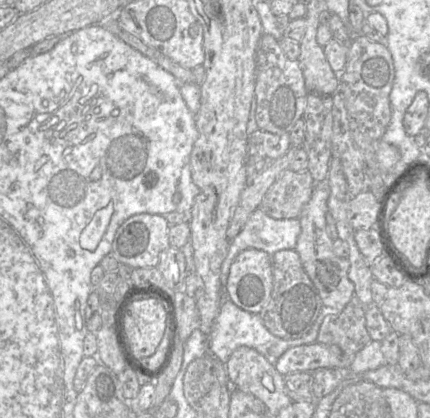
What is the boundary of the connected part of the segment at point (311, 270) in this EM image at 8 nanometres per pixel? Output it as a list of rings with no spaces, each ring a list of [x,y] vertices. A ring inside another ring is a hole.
[[[327,180],[315,183],[311,199],[299,216],[301,233],[297,239],[295,250],[300,256],[305,272],[318,289],[323,305],[343,310],[354,296],[355,287],[348,276],[350,261],[348,258],[338,257],[334,253],[333,240],[327,231],[326,214],[329,196],[330,186]]]

